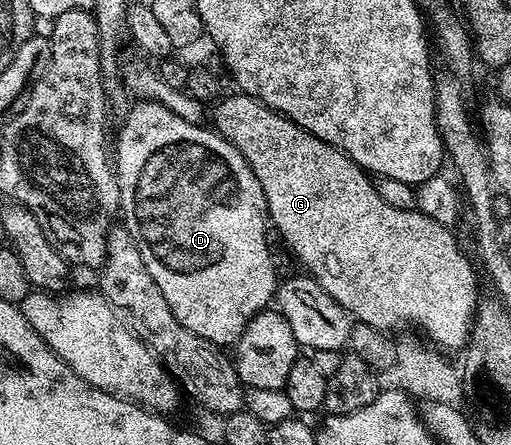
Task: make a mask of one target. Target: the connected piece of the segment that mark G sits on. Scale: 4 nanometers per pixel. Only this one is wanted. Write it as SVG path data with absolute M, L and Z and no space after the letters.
M243 94L235 95L226 97L224 101L221 99L215 105L217 108L213 112L211 109L211 127L219 132L225 140L229 140L240 151L242 158L246 158L254 178L258 178L258 182L262 186L262 194L266 198L268 207L267 219L275 231L276 228L280 231L285 246L300 259L300 264L304 267L301 269L320 283L322 290L326 290L326 294L330 294L330 298L334 298L334 302L341 304L348 312L349 317L355 318L359 323L385 330L393 330L392 328L400 328L403 324L409 324L412 328L421 328L437 344L437 346L435 345L437 349L462 347L468 340L468 331L472 328L472 315L475 317L478 312L478 298L476 302L476 272L478 276L478 268L475 263L472 265L468 261L467 254L460 249L459 242L452 237L453 229L444 228L438 222L434 222L431 215L423 216L420 210L398 210L394 206L390 206L390 202L386 202L378 194L369 173L365 172L363 168L359 168L345 152L339 152L333 144L322 142L306 129L298 127L293 120L288 120L273 108L265 106L260 100Z

